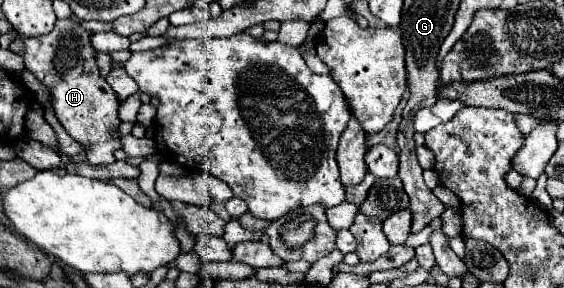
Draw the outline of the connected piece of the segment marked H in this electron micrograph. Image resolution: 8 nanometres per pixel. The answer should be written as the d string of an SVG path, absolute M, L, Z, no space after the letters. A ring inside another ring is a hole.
M76 17L56 21L56 27L52 33L48 33L44 37L36 37L36 39L34 37L24 39L24 65L50 91L56 119L62 123L62 127L66 129L66 133L70 137L74 137L80 145L86 147L88 162L92 165L108 165L112 161L116 161L114 151L122 149L122 141L116 135L116 129L120 125L120 119L118 119L120 101L116 99L114 89L100 77L100 71L98 71L96 59L94 59L94 49L90 45L90 33L82 29L80 21Z

